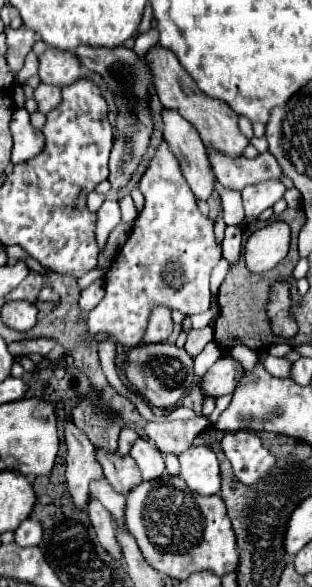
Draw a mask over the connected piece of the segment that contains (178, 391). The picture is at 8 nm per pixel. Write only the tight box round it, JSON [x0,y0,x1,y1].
[121,342,195,408]

